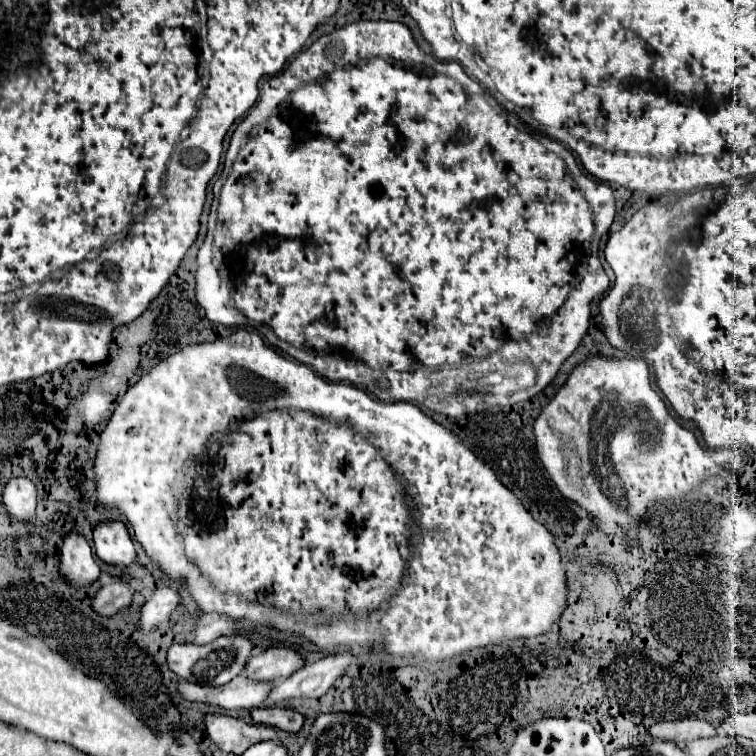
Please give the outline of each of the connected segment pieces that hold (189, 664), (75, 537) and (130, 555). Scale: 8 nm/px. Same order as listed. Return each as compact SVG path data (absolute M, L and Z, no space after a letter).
M228 635L218 637L206 645L196 643L174 643L168 651L168 667L182 679L198 685L226 685L234 677L244 673L244 665L252 653L254 645L248 635Z
M74 531L64 535L60 573L72 587L78 587L78 589L98 579L100 567L94 561L92 549L84 535Z
M100 521L94 527L94 547L102 561L112 565L130 565L136 557L134 543L122 521Z

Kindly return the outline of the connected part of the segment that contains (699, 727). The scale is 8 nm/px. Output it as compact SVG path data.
M680 719L680 721L662 721L652 725L650 735L654 739L668 739L674 743L686 743L700 737L714 737L716 729L702 719Z

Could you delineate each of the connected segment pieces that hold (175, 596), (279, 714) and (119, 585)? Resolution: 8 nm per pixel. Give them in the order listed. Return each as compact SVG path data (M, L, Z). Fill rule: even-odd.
M158 587L152 597L142 607L140 627L142 631L152 631L160 623L168 621L174 607L180 603L180 591L174 587Z
M254 707L250 709L250 715L254 723L278 727L282 731L292 731L292 733L300 731L302 721L304 721L300 713L296 713L294 709L286 709L286 707L260 707L260 709Z
M114 581L98 591L98 595L94 599L94 611L104 617L112 617L112 615L120 613L124 607L128 607L130 601L132 601L132 591L130 591L128 583Z

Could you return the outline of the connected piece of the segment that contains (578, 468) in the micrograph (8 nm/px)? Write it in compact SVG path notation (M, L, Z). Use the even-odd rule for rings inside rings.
M590 357L586 363L580 363L570 373L566 385L542 409L534 423L534 435L538 457L560 493L580 503L606 535L628 531L626 535L634 537L644 509L664 499L682 497L706 477L720 475L728 465L740 463L740 451L708 449L696 441L692 431L684 429L672 415L668 415L664 401L648 379L648 365L642 359Z

